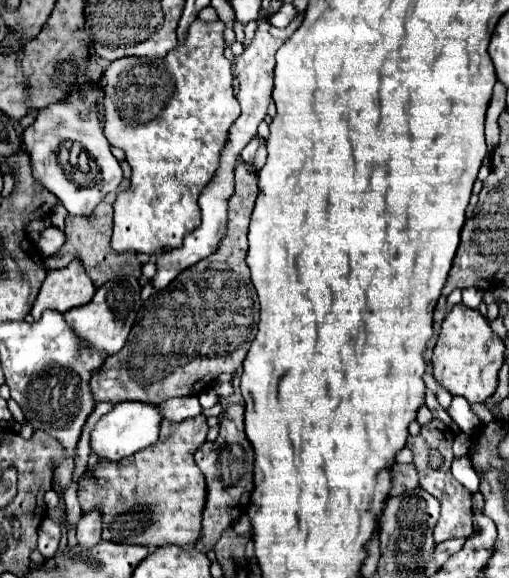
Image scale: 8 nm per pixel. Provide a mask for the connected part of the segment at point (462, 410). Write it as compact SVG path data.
M454 396L452 404L448 406L446 412L462 428L464 434L474 434L476 428L480 426L478 416L470 410L470 404L464 397Z

